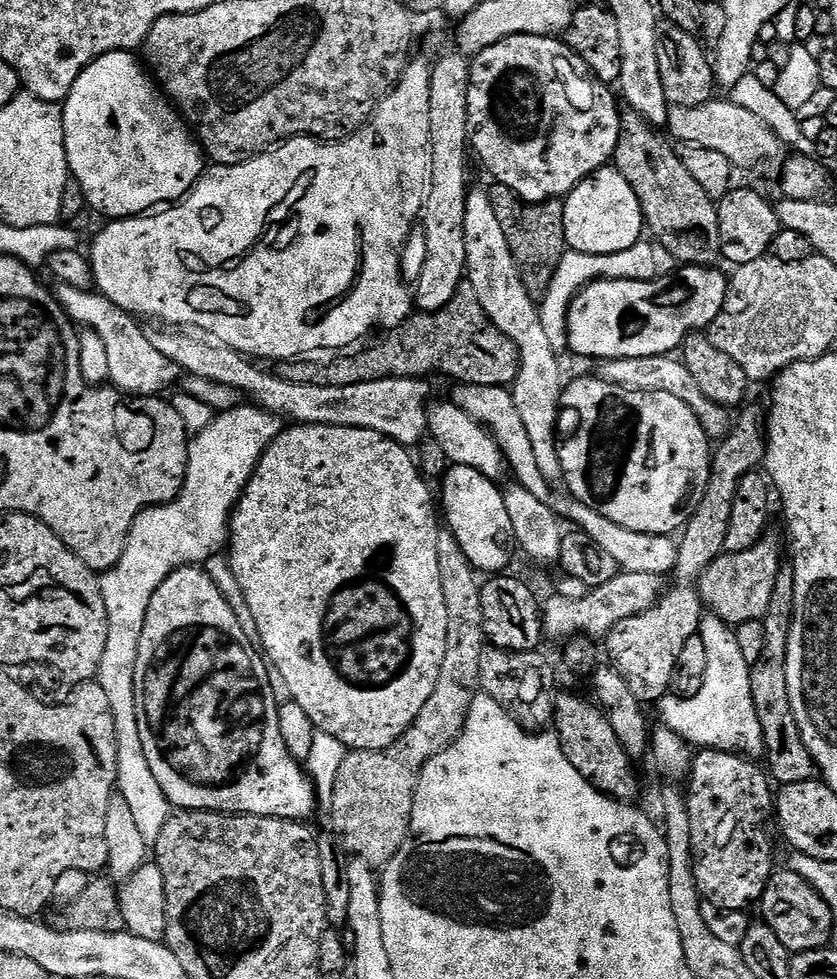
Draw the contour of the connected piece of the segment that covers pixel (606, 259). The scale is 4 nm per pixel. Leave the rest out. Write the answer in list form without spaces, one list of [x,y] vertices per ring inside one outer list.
[[[641,238],[636,245],[631,246],[628,250],[621,250],[612,254],[595,256],[594,254],[578,253],[571,250],[565,251],[554,270],[554,278],[550,282],[550,286],[542,293],[542,299],[538,304],[543,329],[547,333],[547,340],[557,354],[563,353],[568,348],[568,308],[576,299],[576,295],[587,284],[593,284],[596,280],[656,279],[658,269],[656,269],[655,251],[657,252],[657,249],[644,238]]]

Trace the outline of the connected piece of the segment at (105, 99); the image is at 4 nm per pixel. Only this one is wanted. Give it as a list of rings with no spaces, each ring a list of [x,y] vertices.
[[[111,52],[98,58],[74,82],[67,100],[63,101],[64,109],[64,145],[68,155],[68,171],[71,179],[77,180],[84,191],[84,198],[89,209],[92,208],[112,220],[127,220],[130,216],[143,216],[159,209],[161,206],[171,206],[184,199],[191,192],[200,177],[206,171],[206,156],[199,143],[194,139],[189,125],[174,107],[171,100],[158,87],[157,81],[146,71],[145,65],[139,59],[135,60],[132,52]]]

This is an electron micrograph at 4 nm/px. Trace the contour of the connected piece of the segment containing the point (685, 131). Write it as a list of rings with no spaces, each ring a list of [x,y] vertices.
[[[713,98],[702,106],[672,106],[668,109],[667,131],[672,131],[671,139],[680,144],[706,146],[706,150],[718,150],[731,162],[733,169],[756,168],[768,164],[786,151],[785,145],[775,135],[772,128],[742,106],[733,104],[731,99]]]

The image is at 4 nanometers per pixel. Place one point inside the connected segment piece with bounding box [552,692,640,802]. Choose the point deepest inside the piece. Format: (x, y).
(587, 739)

